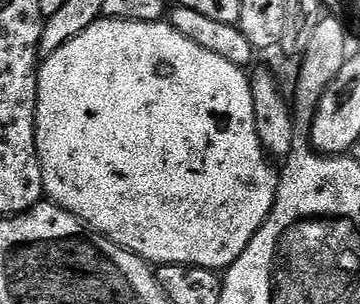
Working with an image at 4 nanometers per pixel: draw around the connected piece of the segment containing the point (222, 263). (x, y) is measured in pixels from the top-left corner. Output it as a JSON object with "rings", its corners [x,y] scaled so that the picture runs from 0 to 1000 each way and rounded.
{"rings":[[[278,59],[242,86],[214,122],[197,125],[158,171],[128,188],[111,207],[103,243],[103,424],[97,428],[97,467],[103,470],[103,513],[114,523],[114,569],[119,572],[125,645],[144,668],[161,671],[175,691],[186,691],[214,724],[225,727],[239,750],[267,766],[267,773],[294,776],[308,796],[319,796],[331,813],[397,845],[425,875],[444,875],[450,868],[528,868],[531,875],[564,875],[567,882],[594,888],[639,882],[664,849],[664,836],[675,836],[675,822],[686,822],[697,783],[708,783],[708,770],[736,737],[736,724],[753,704],[758,668],[769,648],[775,566],[767,549],[756,553],[761,543],[753,536],[736,484],[719,467],[719,441],[708,428],[708,349],[697,336],[697,283],[692,280],[692,250],[683,227],[631,204],[631,191],[608,191],[608,178],[586,178],[586,164],[564,164],[564,151],[542,151],[542,138],[531,138],[531,125],[508,125],[508,112],[497,112],[497,99],[486,99],[478,79],[467,72],[433,79],[431,72],[353,72],[350,66]]]}

